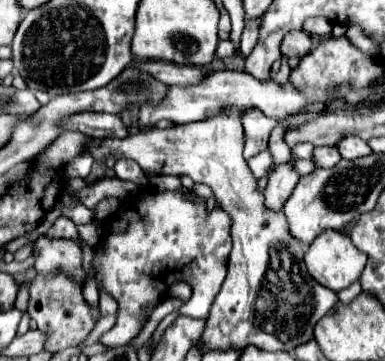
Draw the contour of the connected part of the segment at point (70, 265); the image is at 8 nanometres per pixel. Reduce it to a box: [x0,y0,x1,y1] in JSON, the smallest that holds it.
[34,238,86,284]

